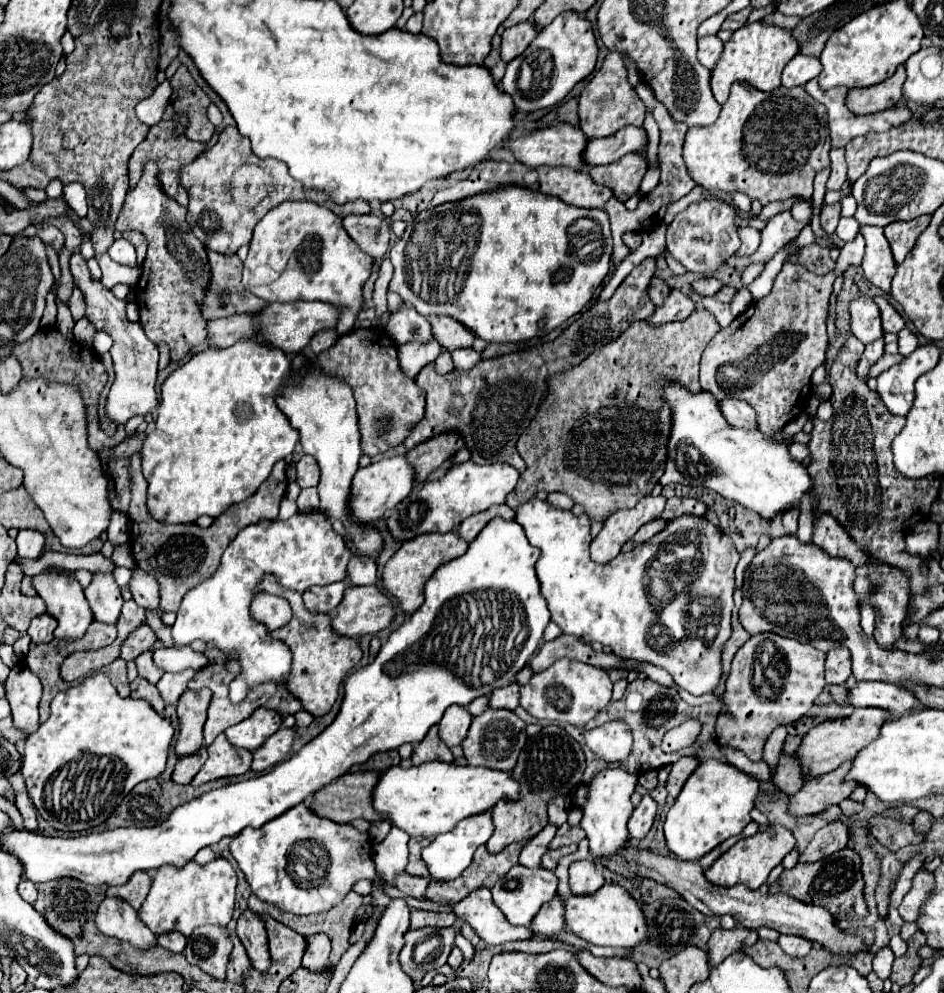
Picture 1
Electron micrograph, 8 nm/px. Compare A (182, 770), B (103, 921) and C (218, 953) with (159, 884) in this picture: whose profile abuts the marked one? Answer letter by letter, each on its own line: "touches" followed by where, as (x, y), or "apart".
A: apart
B: touches (144, 924)
C: touches (206, 924)

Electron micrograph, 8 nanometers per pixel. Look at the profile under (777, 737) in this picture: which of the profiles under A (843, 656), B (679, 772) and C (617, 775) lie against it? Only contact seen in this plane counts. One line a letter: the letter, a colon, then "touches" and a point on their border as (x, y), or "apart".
A: apart
B: apart
C: apart

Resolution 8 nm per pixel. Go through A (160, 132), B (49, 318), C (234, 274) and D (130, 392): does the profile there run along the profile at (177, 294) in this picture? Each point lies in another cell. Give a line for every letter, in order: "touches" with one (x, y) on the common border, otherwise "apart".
A: touches (160, 182)
B: apart
C: touches (206, 288)
D: touches (145, 334)

